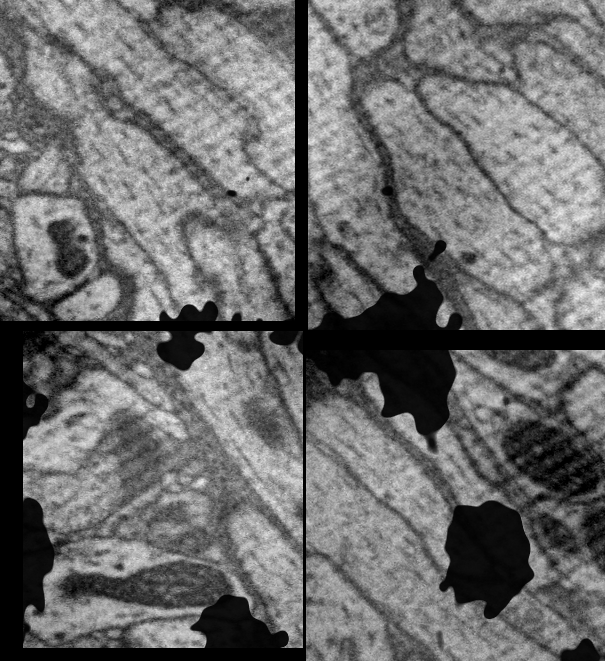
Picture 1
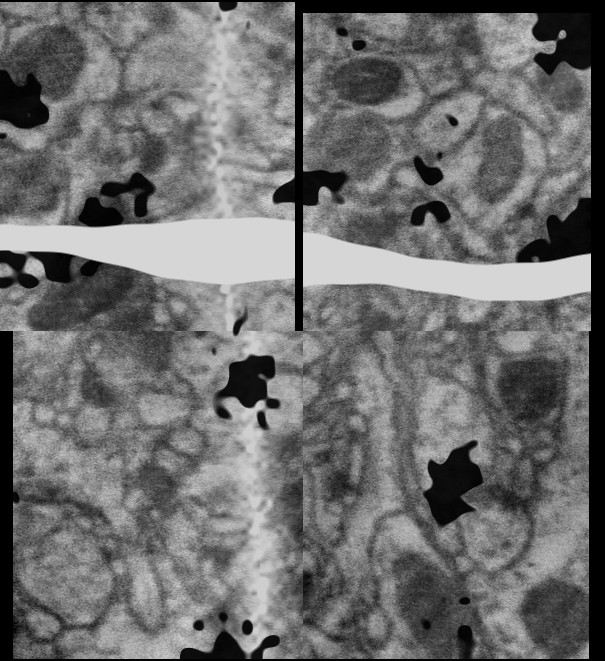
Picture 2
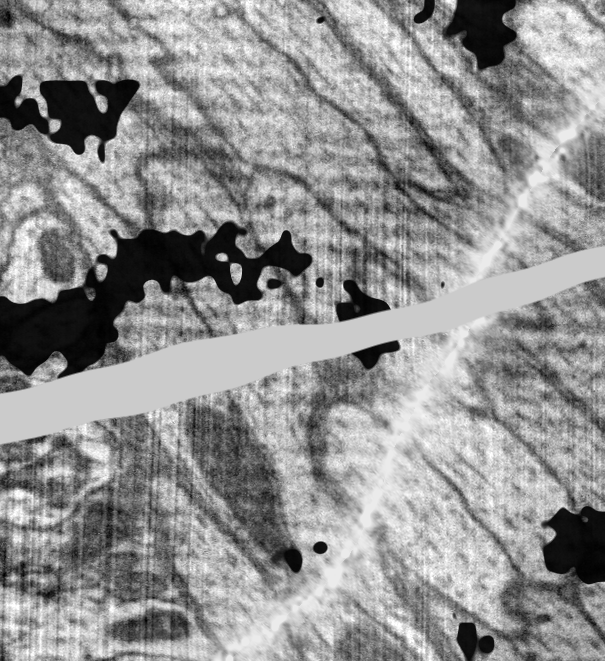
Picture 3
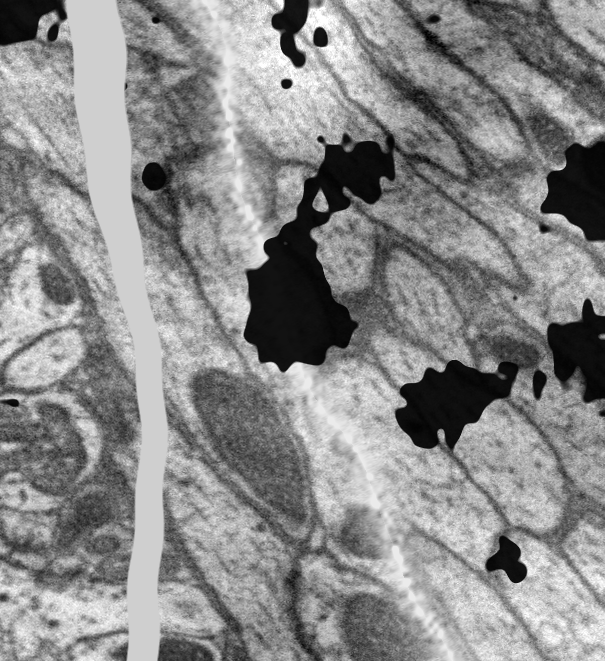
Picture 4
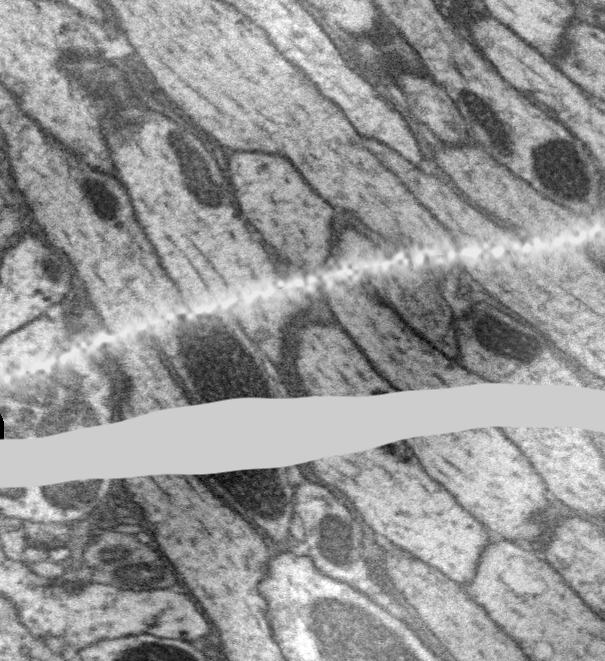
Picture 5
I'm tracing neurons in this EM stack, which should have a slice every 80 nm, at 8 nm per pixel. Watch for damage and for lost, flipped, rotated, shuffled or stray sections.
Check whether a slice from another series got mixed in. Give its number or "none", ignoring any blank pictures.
2

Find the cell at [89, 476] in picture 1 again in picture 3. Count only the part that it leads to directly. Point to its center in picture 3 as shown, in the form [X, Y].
[27, 550]

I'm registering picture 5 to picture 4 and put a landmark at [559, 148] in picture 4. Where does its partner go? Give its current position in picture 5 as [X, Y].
[514, 153]

